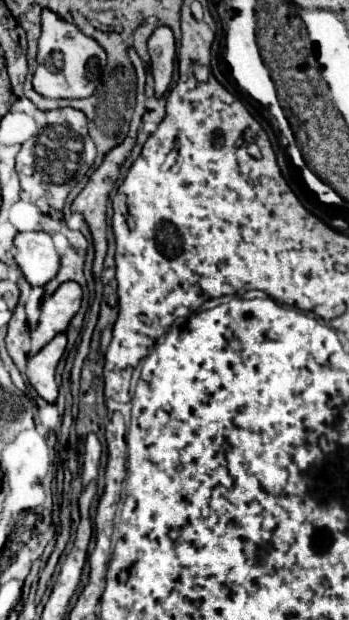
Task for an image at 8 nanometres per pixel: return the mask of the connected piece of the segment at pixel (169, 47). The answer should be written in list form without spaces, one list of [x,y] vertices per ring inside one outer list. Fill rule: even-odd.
[[[158,26],[150,40],[148,40],[148,52],[152,58],[152,74],[154,74],[154,92],[156,96],[162,96],[172,80],[174,72],[174,60],[176,60],[176,44],[174,34],[168,26]]]

